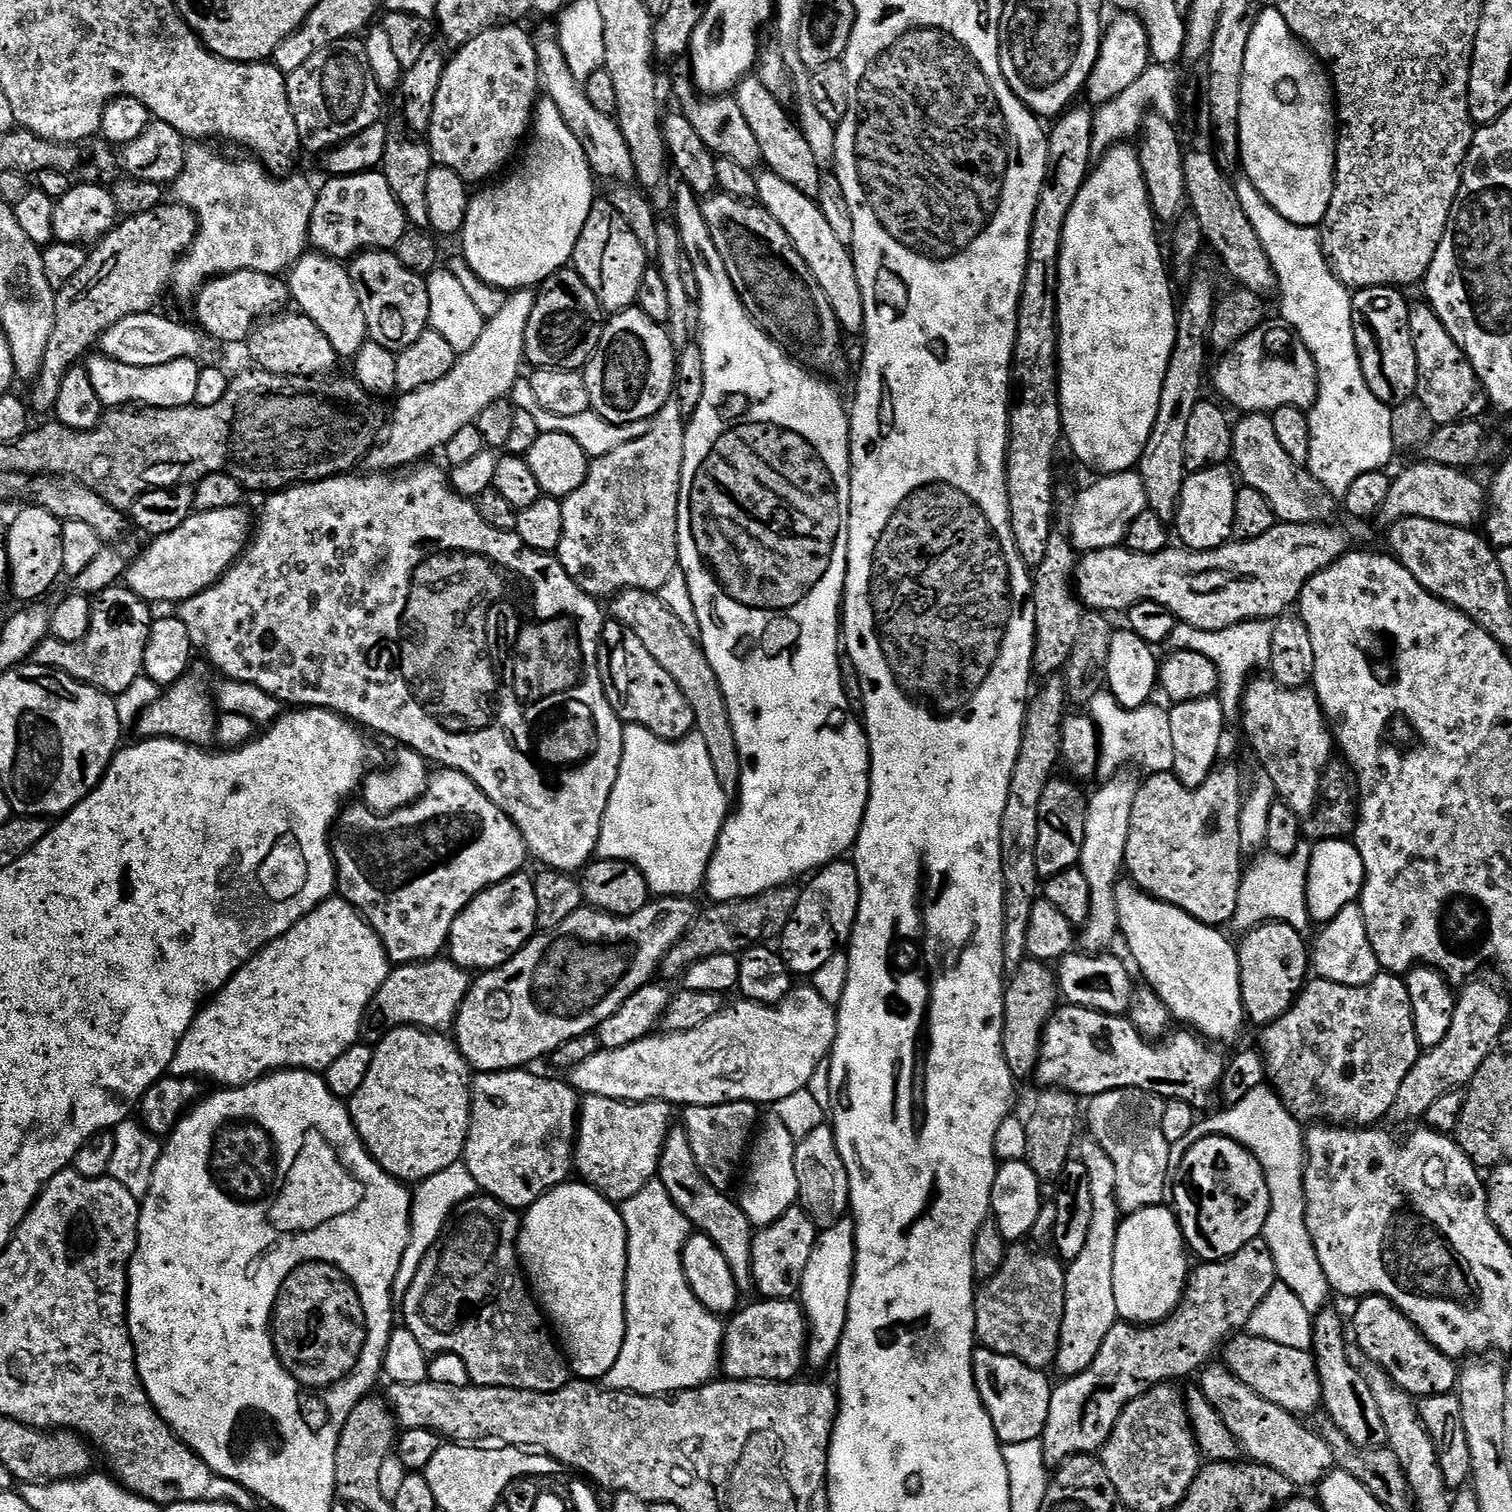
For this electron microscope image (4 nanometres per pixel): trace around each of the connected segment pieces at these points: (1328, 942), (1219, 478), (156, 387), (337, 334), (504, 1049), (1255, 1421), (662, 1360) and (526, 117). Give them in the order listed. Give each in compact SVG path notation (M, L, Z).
M1359 903L1348 904L1333 920L1319 929L1320 937L1310 948L1310 968L1321 980L1348 987L1362 987L1382 972L1374 946L1366 934L1366 922Z
M1224 466L1203 468L1202 471L1191 473L1185 479L1174 517L1174 532L1175 535L1176 532L1180 535L1179 543L1183 547L1194 552L1205 552L1211 548L1221 548L1233 539L1232 527L1235 522L1238 484L1233 473L1228 473L1228 470Z
M103 354L91 355L86 362L86 369L90 376L90 382L94 387L94 392L106 408L117 408L130 406L143 407L165 407L165 408L183 408L189 407L195 403L198 397L198 378L202 371L201 365L196 365L194 358L175 359L174 362L154 367L134 367L125 363L118 362Z
M308 250L291 265L286 279L291 299L300 307L297 309L322 330L336 354L342 356L346 350L350 356L356 355L367 339L368 327L347 267L323 252Z
M661 896L653 899L646 906L642 906L642 910L638 910L629 916L611 916L608 912L599 912L597 908L589 908L587 906L580 908L574 914L570 914L570 918L566 918L566 922L562 922L562 926L558 926L552 932L540 932L532 937L525 944L524 949L518 954L514 954L506 961L501 968L494 968L485 971L483 974L471 981L466 998L462 1002L460 1012L456 1016L454 1025L454 1043L459 1048L460 1053L464 1055L465 1060L473 1069L480 1072L507 1072L509 1070L520 1070L531 1060L540 1060L551 1057L554 1050L558 1050L558 1046L562 1046L566 1042L570 1042L570 1038L578 1038L579 1036L587 1036L593 1030L599 1029L602 1021L610 1018L610 1014L614 1014L619 1010L626 1001L629 1000L644 984L649 983L657 975L661 960L664 959L669 949L673 947L688 933L693 922L698 915L698 908L692 905L691 899L682 896Z
M1216 1362L1205 1367L1198 1379L1204 1397L1214 1406L1214 1410L1218 1410L1222 1422L1228 1427L1230 1434L1234 1434L1243 1455L1249 1461L1270 1466L1278 1470L1278 1474L1286 1474L1286 1478L1290 1478L1290 1482L1300 1490L1311 1484L1312 1487L1319 1485L1333 1471L1330 1446L1326 1446L1326 1442L1316 1431L1292 1413L1266 1402L1266 1398L1250 1390L1250 1386L1243 1384L1223 1363Z
M654 1178L642 1186L638 1194L623 1201L619 1210L628 1231L628 1265L624 1287L626 1334L618 1362L614 1362L614 1366L604 1376L603 1387L611 1388L613 1392L637 1392L639 1396L666 1396L709 1383L720 1368L726 1324L717 1313L698 1302L684 1273L684 1244L693 1235L692 1223L671 1201L666 1186L659 1178Z
M508 22L503 26L487 28L485 32L478 34L474 38L470 38L470 42L466 42L463 46L461 46L461 48L455 49L455 51L451 53L452 56L450 56L450 59L444 65L444 73L438 82L437 93L434 94L432 124L426 133L426 143L432 152L433 161L435 161L435 163L441 168L454 170L454 174L458 174L465 180L465 182L473 182L472 180L484 180L480 182L488 182L491 181L497 174L503 173L505 169L509 167L508 159L515 154L516 147L518 147L518 152L522 141L529 135L532 121L534 119L534 109L538 103L538 95L536 96L536 91L538 93L541 91L542 83L539 62L536 60L536 46L533 37L531 35L528 37L527 34L520 29L520 27L521 25L519 23Z

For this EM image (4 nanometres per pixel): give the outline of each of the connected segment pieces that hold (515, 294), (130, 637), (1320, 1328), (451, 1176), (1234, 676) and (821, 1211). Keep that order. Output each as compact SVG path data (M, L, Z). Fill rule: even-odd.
M521 288L519 290L513 291L511 293L512 296L508 301L505 302L504 305L501 306L500 309L497 310L496 313L492 316L492 321L488 320L484 325L484 329L481 330L480 337L477 338L477 341L474 342L472 347L469 348L467 352L459 353L456 364L450 370L448 374L440 381L436 381L433 384L424 385L421 388L414 389L412 392L405 392L399 398L400 401L395 401L394 411L392 413L391 422L392 427L389 432L379 441L376 447L372 448L368 451L368 455L366 457L366 464L369 464L371 471L376 474L384 474L389 470L396 470L392 468L404 468L407 469L409 466L415 465L417 462L423 461L425 458L431 457L428 456L431 454L435 448L443 449L450 442L450 438L454 438L454 434L458 434L460 430L462 430L468 424L476 424L480 415L488 408L493 407L496 404L495 400L500 400L509 395L511 393L512 387L514 386L517 379L522 376L522 370L520 370L520 363L523 365L525 363L526 357L524 355L524 341L528 339L528 323L530 322L530 314L534 310L536 306L536 292L530 288Z
M113 586L105 592L99 593L92 604L92 621L88 632L78 642L62 642L55 638L42 641L31 654L31 663L43 668L55 668L57 672L64 672L68 676L80 681L81 684L91 684L102 692L117 694L125 691L135 679L144 671L144 655L146 642L150 638L153 609L148 601L140 600L127 586Z
M1326 1306L1321 1312L1315 1313L1310 1351L1316 1358L1322 1382L1323 1411L1340 1427L1342 1434L1346 1434L1346 1438L1350 1438L1350 1442L1354 1442L1359 1448L1383 1448L1387 1445L1388 1439L1386 1426L1382 1426L1382 1414L1378 1414L1378 1402L1374 1402L1374 1394L1370 1394L1366 1378L1362 1378L1362 1374L1350 1362L1349 1347L1345 1317L1343 1320L1332 1306Z
M463 1162L446 1166L446 1170L438 1170L438 1174L434 1174L415 1185L410 1217L412 1221L410 1238L406 1250L402 1254L398 1274L394 1278L394 1286L392 1287L393 1301L404 1301L406 1290L410 1290L410 1282L414 1282L414 1274L418 1274L418 1266L422 1262L422 1258L426 1258L426 1254L430 1251L434 1242L445 1231L446 1225L458 1205L463 1200L469 1200L472 1196L477 1195L477 1192L478 1189L474 1178Z
M1248 620L1244 624L1235 624L1226 630L1211 632L1198 630L1189 624L1177 623L1176 628L1169 634L1166 641L1169 649L1177 652L1197 652L1206 654L1216 664L1220 672L1220 701L1223 714L1227 721L1239 719L1243 703L1244 691L1247 688L1252 673L1259 664L1268 664L1270 650L1274 642L1274 627L1267 620Z
M827 1123L812 1128L803 1137L799 1137L794 1154L794 1170L798 1174L798 1204L812 1219L817 1229L823 1230L845 1219L850 1205L850 1182L842 1154L838 1154L836 1135Z

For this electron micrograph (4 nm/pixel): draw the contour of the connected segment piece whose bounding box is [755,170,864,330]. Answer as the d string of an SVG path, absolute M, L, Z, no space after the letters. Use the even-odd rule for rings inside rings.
M767 170L761 171L756 176L755 199L771 216L778 218L778 226L786 230L798 254L802 254L814 278L818 278L818 286L822 286L822 294L826 294L834 314L840 320L841 329L863 329L864 303L862 290L858 286L856 264L852 261L849 246L838 242L837 235L831 230L830 222L827 221L826 214L823 213L819 203L813 197L802 194L802 190L790 186L790 182L778 178L778 174Z

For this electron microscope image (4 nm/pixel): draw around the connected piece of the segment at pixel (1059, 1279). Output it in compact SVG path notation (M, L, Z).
M1016 1242L1004 1253L1002 1266L976 1293L976 1339L998 1354L1018 1358L1026 1366L1048 1370L1056 1363L1062 1314L1066 1306L1065 1265L1051 1251L1039 1252Z

